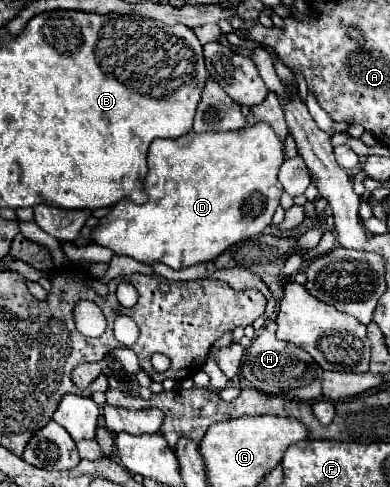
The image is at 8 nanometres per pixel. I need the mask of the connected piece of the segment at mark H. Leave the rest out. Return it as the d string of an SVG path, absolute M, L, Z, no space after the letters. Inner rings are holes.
M269 321L265 329L251 341L251 347L245 351L245 363L241 365L241 375L245 381L249 381L255 389L267 395L287 397L287 399L299 399L299 401L311 401L321 395L321 375L323 369L305 353L305 349L281 341L275 337L277 323Z

